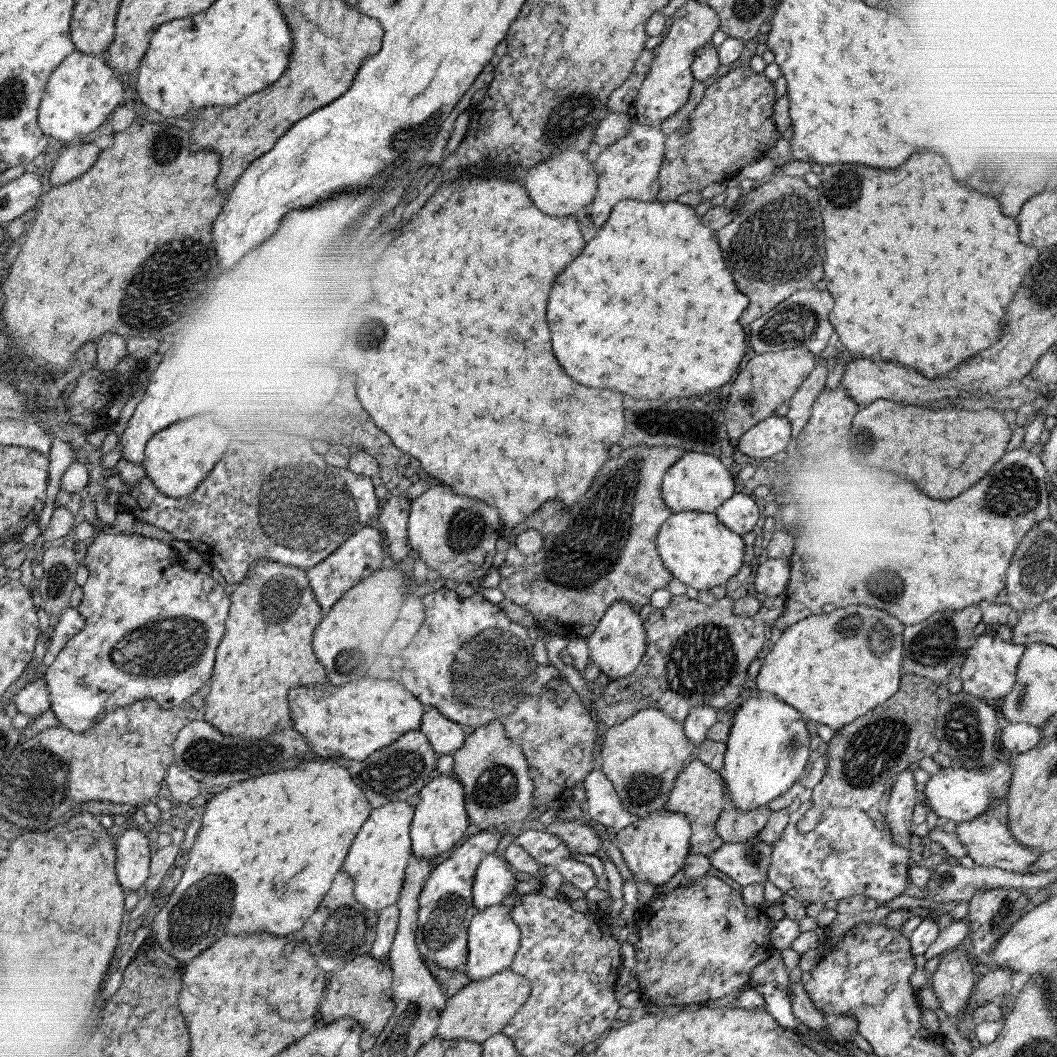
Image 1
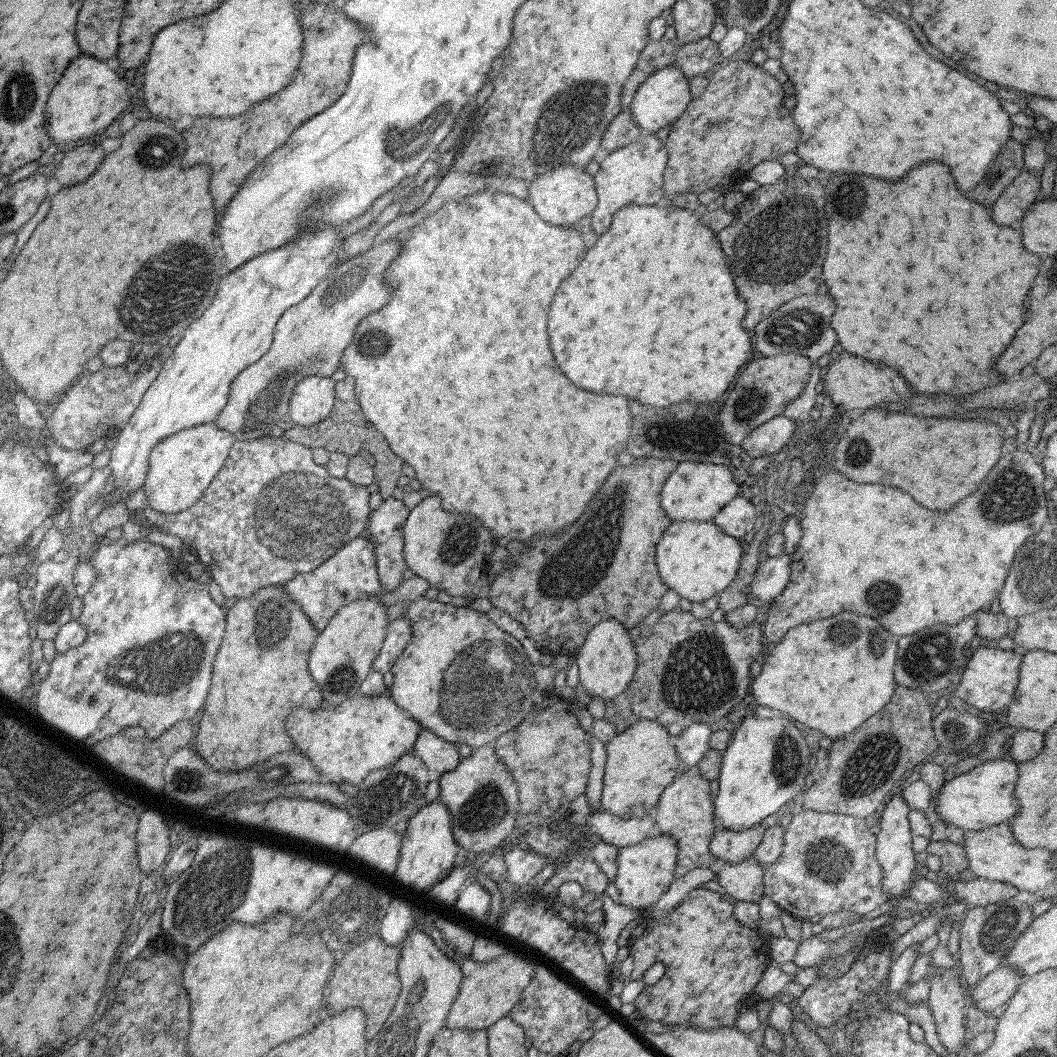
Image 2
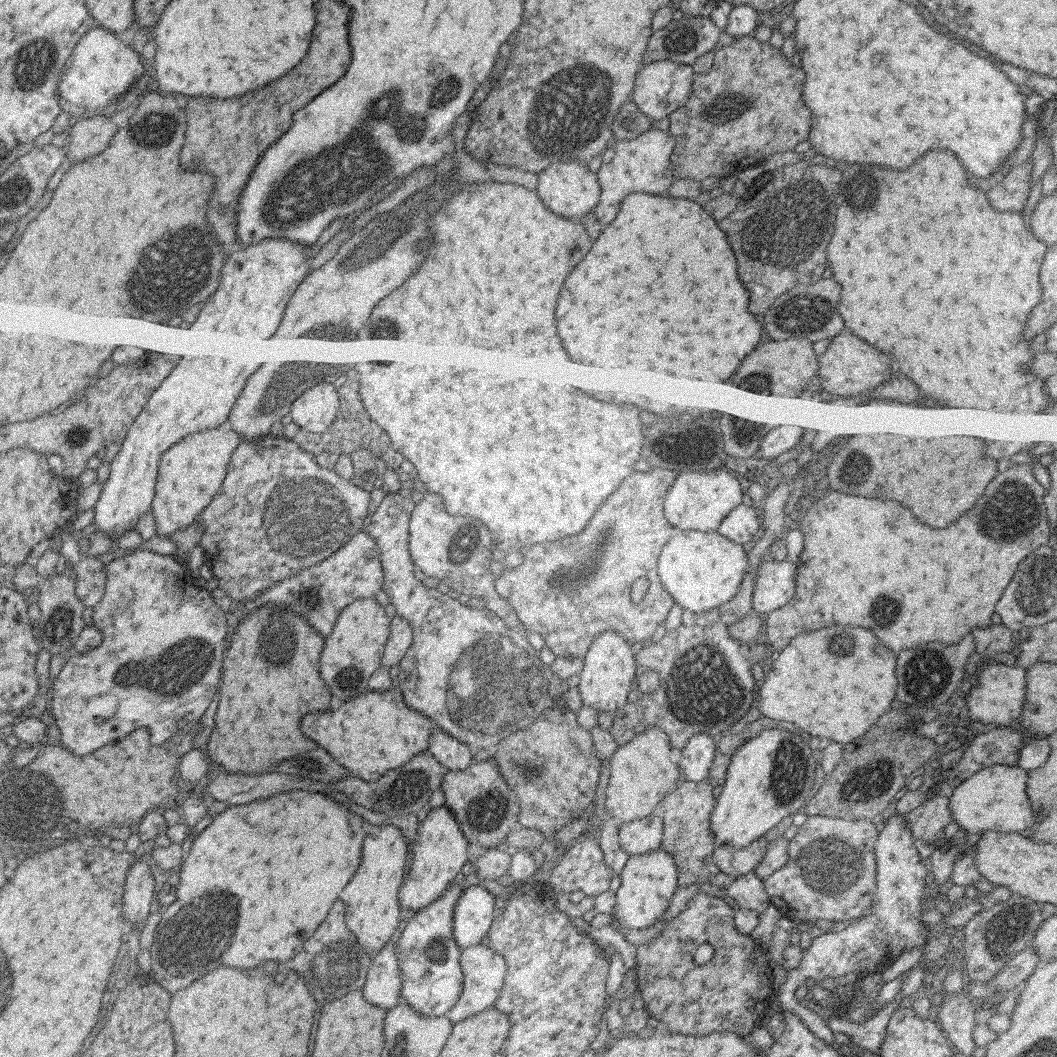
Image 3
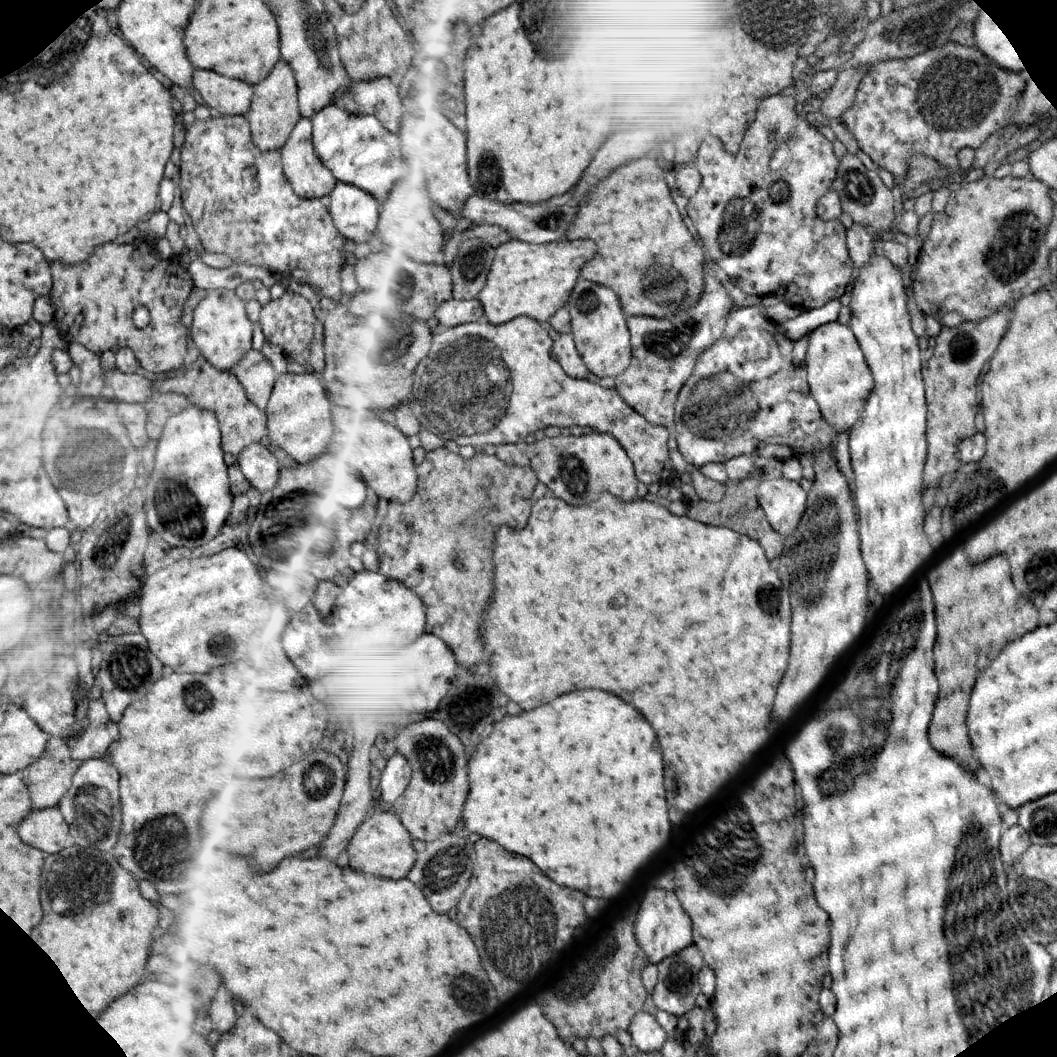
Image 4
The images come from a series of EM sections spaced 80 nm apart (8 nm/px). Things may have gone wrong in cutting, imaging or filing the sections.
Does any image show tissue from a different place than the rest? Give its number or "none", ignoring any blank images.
none

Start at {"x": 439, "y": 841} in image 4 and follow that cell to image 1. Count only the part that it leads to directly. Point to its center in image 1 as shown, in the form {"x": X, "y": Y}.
{"x": 802, "y": 320}

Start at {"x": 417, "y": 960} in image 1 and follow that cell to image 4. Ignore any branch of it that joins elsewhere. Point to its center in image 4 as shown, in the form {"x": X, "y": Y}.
{"x": 308, "y": 44}

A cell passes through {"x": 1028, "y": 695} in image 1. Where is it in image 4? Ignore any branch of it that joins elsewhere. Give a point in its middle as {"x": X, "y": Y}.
{"x": 11, "y": 739}

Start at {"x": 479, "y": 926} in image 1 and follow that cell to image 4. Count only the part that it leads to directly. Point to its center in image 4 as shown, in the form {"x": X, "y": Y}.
{"x": 311, "y": 178}

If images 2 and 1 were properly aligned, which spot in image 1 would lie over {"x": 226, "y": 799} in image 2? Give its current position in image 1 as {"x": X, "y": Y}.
{"x": 240, "y": 772}

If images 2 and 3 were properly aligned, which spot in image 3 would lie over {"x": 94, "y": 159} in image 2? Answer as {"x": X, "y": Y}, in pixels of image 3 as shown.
{"x": 99, "y": 132}

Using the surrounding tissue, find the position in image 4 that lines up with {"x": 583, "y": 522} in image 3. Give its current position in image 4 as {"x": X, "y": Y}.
{"x": 505, "y": 577}

